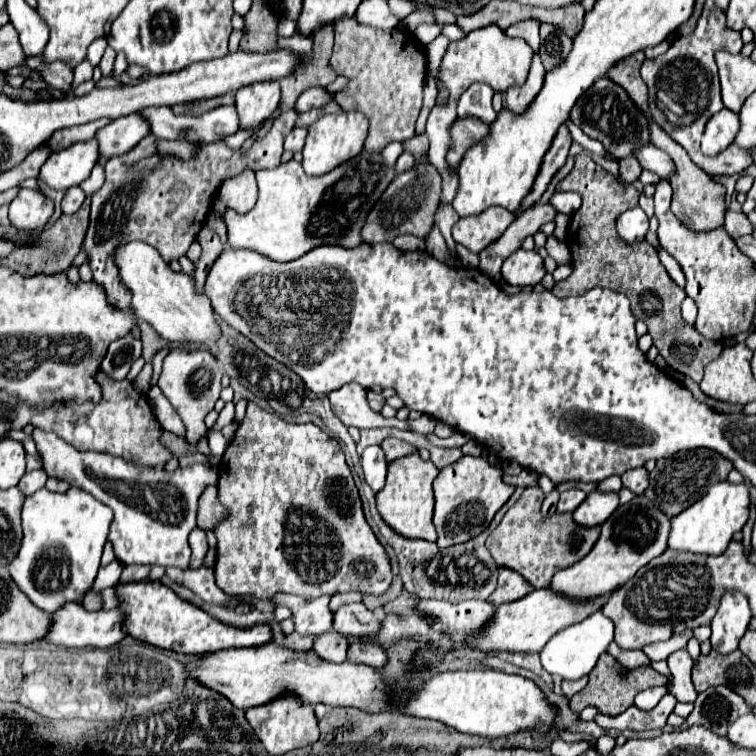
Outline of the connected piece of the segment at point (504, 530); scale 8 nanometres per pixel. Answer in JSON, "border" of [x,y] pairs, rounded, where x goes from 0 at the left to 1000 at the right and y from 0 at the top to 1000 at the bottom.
{"border":[[[696,644],[693,652],[690,652],[690,657],[672,673],[672,679],[667,681],[667,687],[661,689],[661,694],[648,705],[648,710],[643,716],[643,724],[646,724],[646,729],[653,737],[653,742],[656,742],[659,750],[669,750],[669,753],[677,753],[677,755],[688,758],[709,779],[725,776],[728,766],[730,766],[730,761],[735,755],[749,753],[749,750],[765,745],[767,739],[772,739],[783,729],[786,718],[794,710],[794,697],[783,697],[783,700],[767,697],[767,694],[762,694],[757,689],[757,679],[733,679],[730,684],[720,684],[714,679],[717,660],[720,660],[720,652],[717,652],[714,644]]]}

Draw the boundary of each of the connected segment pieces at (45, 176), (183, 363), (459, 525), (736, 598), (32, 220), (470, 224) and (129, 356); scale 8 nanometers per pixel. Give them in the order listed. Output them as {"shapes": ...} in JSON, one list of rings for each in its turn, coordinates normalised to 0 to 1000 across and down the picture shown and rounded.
{"shapes":[[[[103,187],[93,194],[74,200],[63,208],[53,226],[53,237],[69,250],[87,253],[98,245],[106,245],[130,216],[130,187]]],[[[228,462],[222,467],[222,472],[217,475],[217,488],[214,496],[209,501],[209,512],[214,515],[214,520],[222,525],[222,530],[228,533],[228,538],[233,541],[233,546],[238,549],[238,554],[246,562],[246,583],[251,589],[262,586],[262,581],[267,581],[272,575],[272,562],[270,562],[270,552],[272,546],[278,546],[283,541],[283,533],[291,525],[291,501],[294,501],[294,488],[288,485],[283,470],[272,462]]],[[[616,602],[603,612],[587,618],[574,636],[574,697],[579,702],[579,724],[590,726],[635,708],[648,694],[656,676],[675,660],[680,647],[683,644],[664,636],[664,620],[648,615],[640,604]]],[[[960,782],[942,819],[942,856],[952,864],[976,858],[976,848],[987,837],[995,816],[989,790],[979,782]]],[[[26,250],[13,269],[13,292],[32,306],[56,306],[69,282],[71,266],[50,250]]],[[[648,274],[635,284],[611,287],[608,292],[603,292],[603,298],[598,300],[598,313],[624,335],[635,335],[659,313],[664,313],[677,292],[680,282],[664,274]]],[[[167,443],[151,454],[146,454],[143,467],[132,483],[138,493],[143,493],[148,501],[167,501],[172,483],[185,472],[188,467],[188,451],[177,443]]]]}

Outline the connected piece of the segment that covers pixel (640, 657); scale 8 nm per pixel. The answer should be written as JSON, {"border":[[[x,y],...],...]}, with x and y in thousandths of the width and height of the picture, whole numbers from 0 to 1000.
{"border":[[[810,851],[810,856],[804,858],[804,866],[810,866],[815,874],[820,874],[831,885],[839,885],[849,880],[860,880],[861,877],[861,873],[852,866],[849,860],[828,861],[828,858],[820,858],[815,851]]]}

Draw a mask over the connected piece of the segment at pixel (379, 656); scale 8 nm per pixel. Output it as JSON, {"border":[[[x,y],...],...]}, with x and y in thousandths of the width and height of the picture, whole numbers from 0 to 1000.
{"border":[[[468,848],[460,858],[460,874],[466,877],[484,877],[484,880],[495,880],[495,882],[508,882],[513,877],[513,866],[511,858],[489,851],[489,848]]]}

